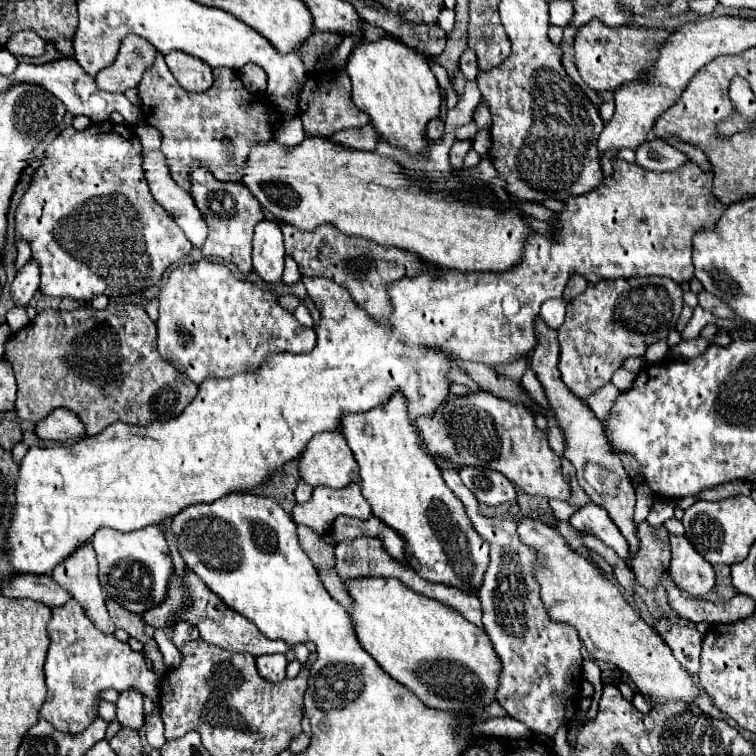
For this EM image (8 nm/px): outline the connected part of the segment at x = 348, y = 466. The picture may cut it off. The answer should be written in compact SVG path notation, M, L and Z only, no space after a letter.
M337 431L315 435L301 453L299 475L311 487L327 485L341 489L359 481L359 465L345 437Z

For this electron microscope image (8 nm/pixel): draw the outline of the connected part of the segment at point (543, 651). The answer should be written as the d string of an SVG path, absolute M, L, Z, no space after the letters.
M435 459L447 487L465 505L473 529L491 547L489 565L477 597L483 605L483 629L493 641L503 671L497 689L497 701L513 719L525 723L531 731L553 737L559 727L575 719L581 701L581 653L579 635L569 623L553 621L541 601L539 583L535 579L537 555L525 545L517 533L513 519L489 519L481 513L475 495L461 483L451 463Z

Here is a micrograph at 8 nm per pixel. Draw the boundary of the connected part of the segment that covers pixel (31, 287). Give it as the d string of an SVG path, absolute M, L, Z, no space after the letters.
M27 263L11 283L11 299L15 307L27 307L31 297L39 289L39 267L35 263Z

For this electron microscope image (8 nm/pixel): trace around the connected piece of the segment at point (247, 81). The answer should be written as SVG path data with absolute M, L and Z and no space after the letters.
M249 63L239 73L241 73L241 81L243 81L247 91L251 91L251 93L263 93L265 91L267 79L265 79L265 73L261 71L261 67Z

